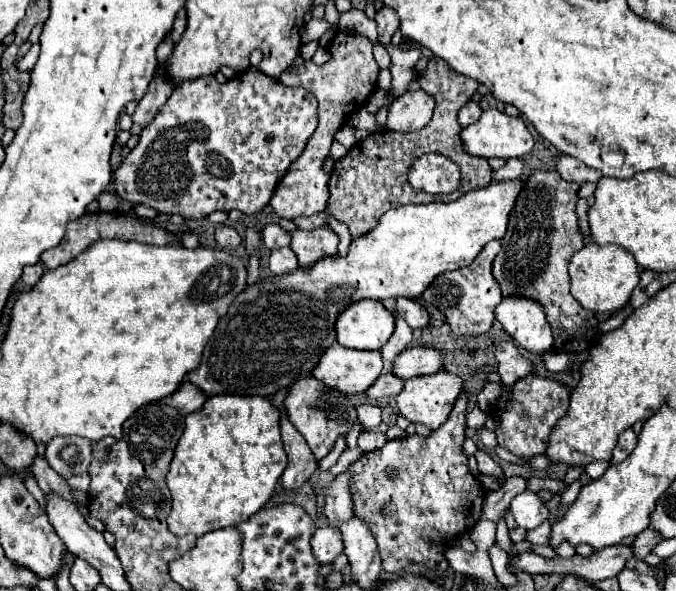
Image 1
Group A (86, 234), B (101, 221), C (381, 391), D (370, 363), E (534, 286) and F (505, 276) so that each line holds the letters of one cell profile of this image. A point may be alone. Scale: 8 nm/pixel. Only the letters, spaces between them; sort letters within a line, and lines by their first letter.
A B
C
D
E F

